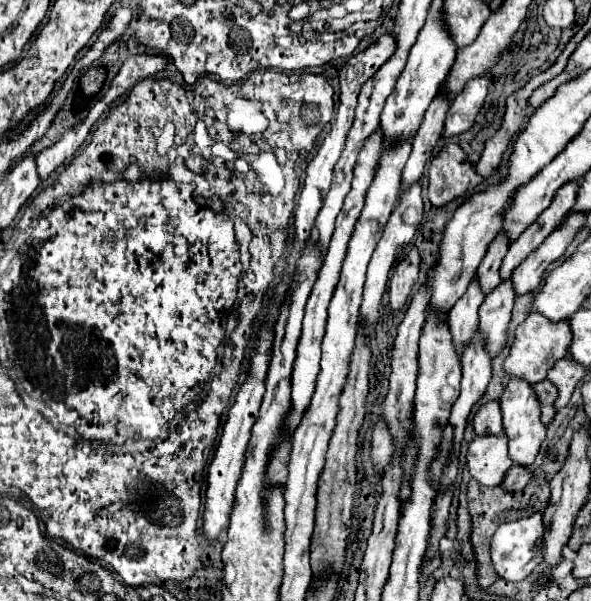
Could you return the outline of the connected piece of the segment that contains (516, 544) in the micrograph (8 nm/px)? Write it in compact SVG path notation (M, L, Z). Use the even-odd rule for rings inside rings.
M539 512L533 516L527 516L527 518L515 520L515 522L501 524L491 540L491 560L493 560L495 572L501 578L511 580L511 582L519 582L525 576L529 576L543 562L541 542L543 542L545 532L547 532L547 528L543 524L543 514L539 514Z

